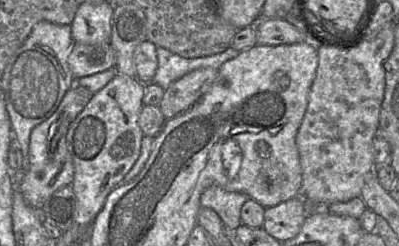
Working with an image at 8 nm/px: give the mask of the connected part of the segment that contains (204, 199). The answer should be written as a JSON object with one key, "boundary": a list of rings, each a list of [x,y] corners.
{"boundary":[[[211,185],[201,194],[201,206],[213,209],[226,228],[236,230],[242,224],[241,208],[248,198],[244,193]]]}

